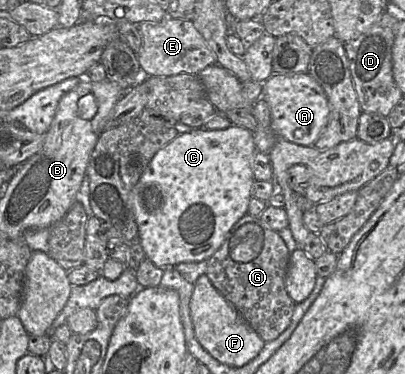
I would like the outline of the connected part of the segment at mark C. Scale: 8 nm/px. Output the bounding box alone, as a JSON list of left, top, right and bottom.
[131,125,258,268]

